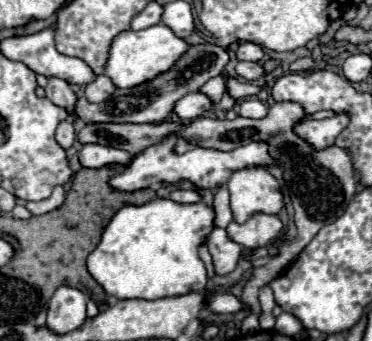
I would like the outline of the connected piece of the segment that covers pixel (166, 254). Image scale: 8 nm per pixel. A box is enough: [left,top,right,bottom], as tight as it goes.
[86,198,214,300]

